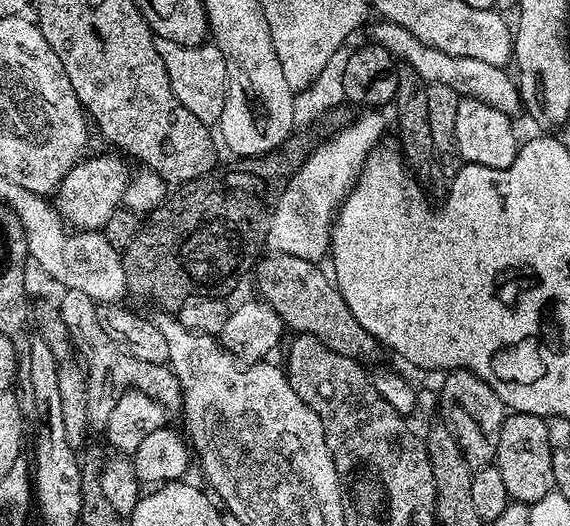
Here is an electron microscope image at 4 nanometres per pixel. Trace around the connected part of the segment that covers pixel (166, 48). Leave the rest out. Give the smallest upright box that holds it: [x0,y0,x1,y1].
[157,37,229,124]

